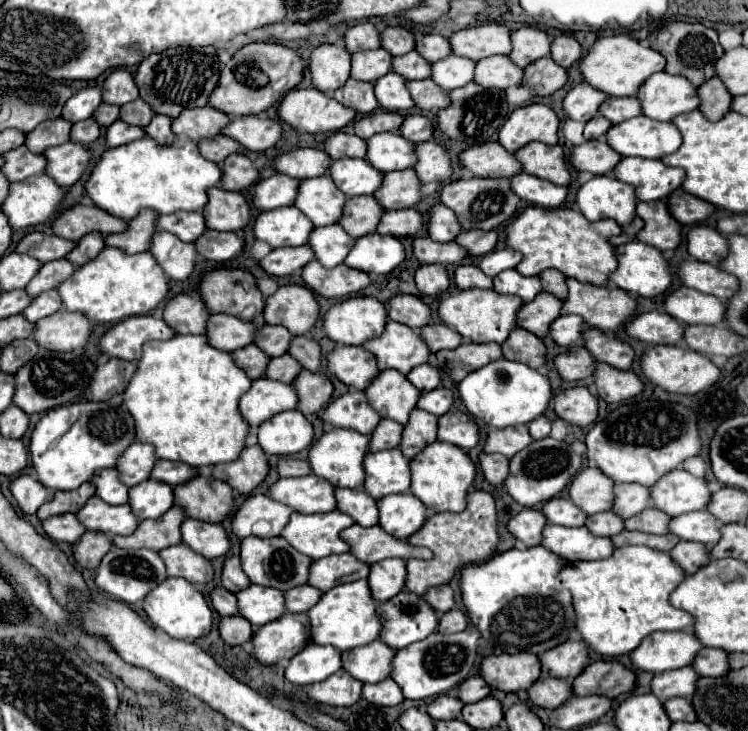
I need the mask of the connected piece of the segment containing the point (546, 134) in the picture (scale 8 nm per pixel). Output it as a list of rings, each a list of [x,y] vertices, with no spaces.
[[[527,105],[515,109],[499,129],[499,143],[511,153],[531,141],[557,145],[559,119],[547,105]]]

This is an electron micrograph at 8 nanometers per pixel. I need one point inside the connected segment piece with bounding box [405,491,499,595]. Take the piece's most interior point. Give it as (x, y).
(456, 539)

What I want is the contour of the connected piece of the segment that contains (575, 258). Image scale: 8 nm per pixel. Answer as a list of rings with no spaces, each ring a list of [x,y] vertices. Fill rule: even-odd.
[[[527,207],[505,227],[505,245],[523,255],[521,263],[517,263],[517,271],[521,275],[539,275],[543,269],[557,269],[567,277],[575,277],[581,283],[589,285],[605,285],[607,277],[617,269],[617,259],[613,253],[613,245],[609,245],[609,237],[619,235],[621,227],[615,221],[587,221],[579,211],[557,207]]]

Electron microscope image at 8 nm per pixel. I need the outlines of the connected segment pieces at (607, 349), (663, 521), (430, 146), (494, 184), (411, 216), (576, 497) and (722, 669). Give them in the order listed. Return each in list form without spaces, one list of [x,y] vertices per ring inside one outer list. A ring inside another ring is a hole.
[[[587,329],[583,331],[583,347],[591,353],[591,357],[595,361],[607,363],[615,369],[627,371],[631,369],[633,363],[633,349],[623,343],[617,337],[607,337],[605,333],[597,331],[597,329]]]
[[[655,507],[643,509],[641,513],[637,513],[637,517],[629,517],[623,523],[625,523],[625,529],[629,529],[629,531],[643,531],[643,533],[655,533],[655,535],[669,533],[669,529],[667,529],[669,515],[665,515],[663,511],[659,511]]]
[[[435,141],[417,143],[415,153],[417,153],[417,165],[413,165],[413,171],[417,173],[421,183],[449,181],[449,177],[453,173],[451,159],[439,143],[435,143]]]
[[[473,177],[473,179],[457,179],[457,181],[443,185],[439,193],[439,201],[457,215],[457,221],[463,231],[471,231],[471,229],[489,231],[489,229],[497,229],[503,223],[507,223],[515,215],[517,203],[521,199],[517,199],[517,195],[511,191],[507,179]]]
[[[415,209],[385,211],[377,225],[379,235],[391,237],[413,237],[423,227],[423,219]]]
[[[585,467],[569,483],[569,499],[587,515],[609,511],[613,507],[613,481],[605,477],[597,467]]]
[[[703,647],[695,659],[691,661],[691,667],[701,677],[721,677],[729,671],[727,665],[727,653],[721,649],[709,649]]]

